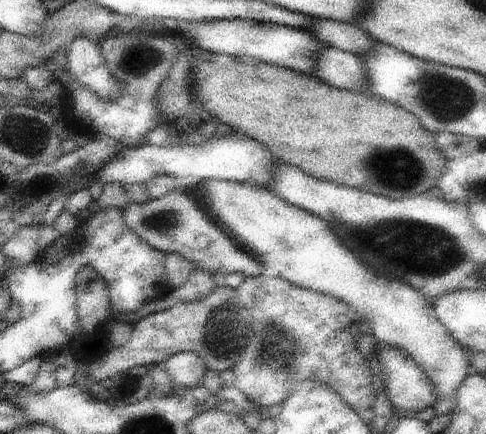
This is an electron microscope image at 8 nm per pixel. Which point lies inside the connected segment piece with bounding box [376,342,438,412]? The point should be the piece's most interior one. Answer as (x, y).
(408, 388)

